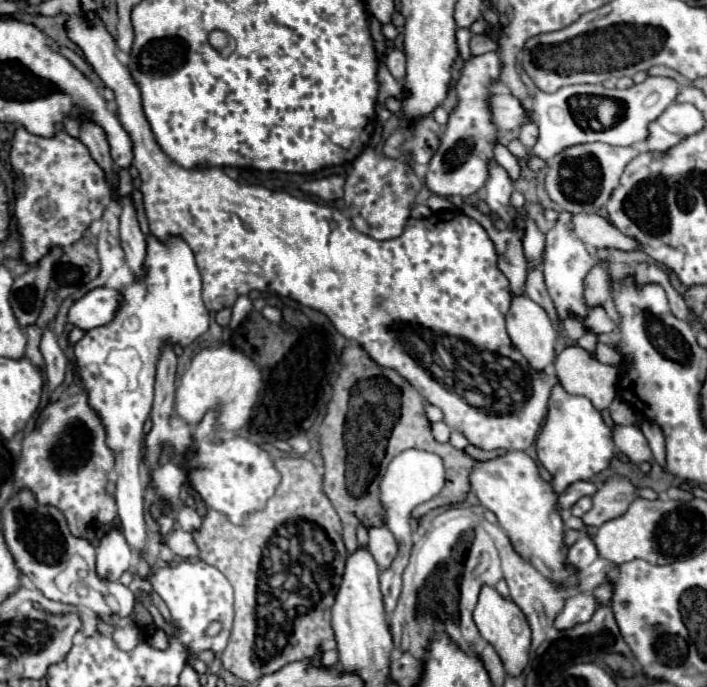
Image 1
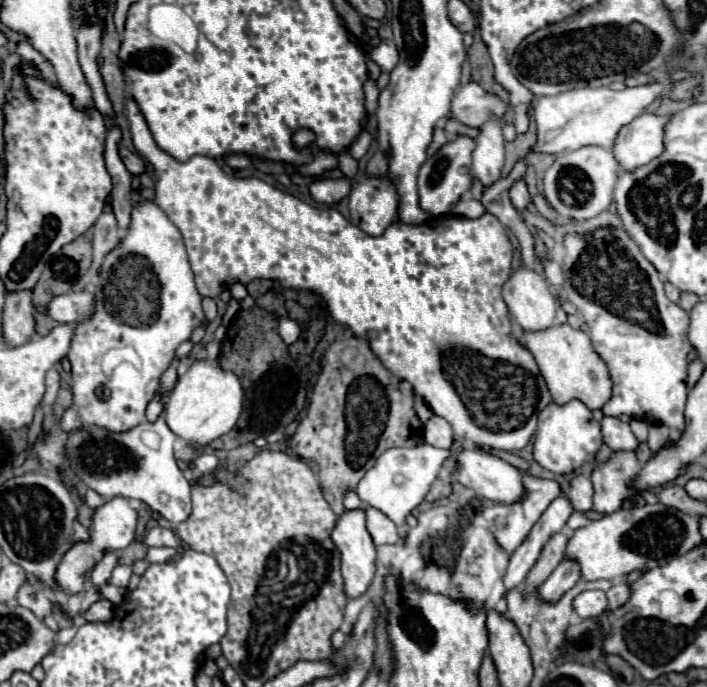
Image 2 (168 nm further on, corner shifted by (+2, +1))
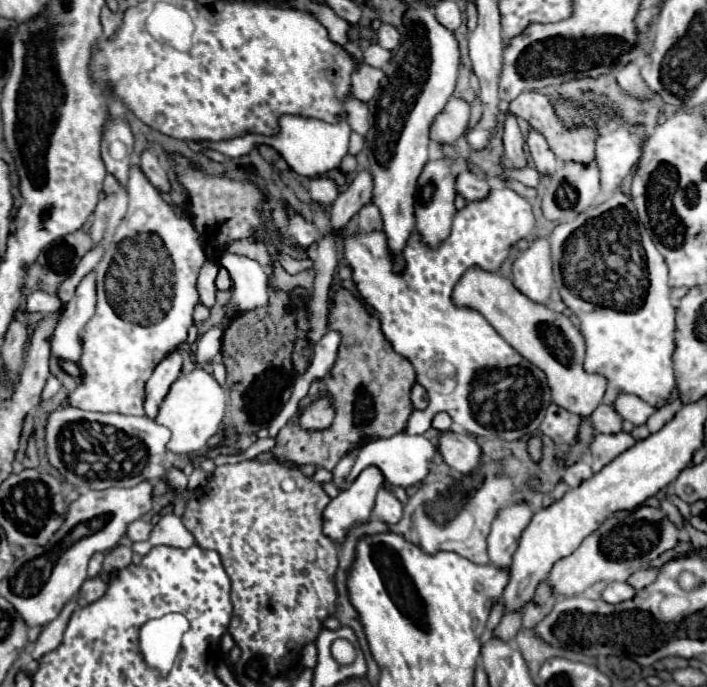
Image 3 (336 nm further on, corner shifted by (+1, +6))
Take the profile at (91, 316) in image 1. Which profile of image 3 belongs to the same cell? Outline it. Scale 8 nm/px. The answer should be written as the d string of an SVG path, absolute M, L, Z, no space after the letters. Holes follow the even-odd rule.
M33 291L25 299L25 311L27 313L33 313L33 311L55 313L55 311L59 311L59 297L43 293L43 291Z

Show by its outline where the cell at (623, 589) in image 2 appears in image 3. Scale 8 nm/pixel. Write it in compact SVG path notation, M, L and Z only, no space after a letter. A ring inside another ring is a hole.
M647 567L647 569L641 569L641 571L635 571L627 583L635 589L643 589L647 585L651 585L655 579L657 579L657 573L659 573L659 567Z

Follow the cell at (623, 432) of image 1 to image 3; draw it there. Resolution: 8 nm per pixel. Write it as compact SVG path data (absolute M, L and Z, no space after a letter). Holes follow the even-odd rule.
M601 403L591 413L591 423L593 423L593 429L599 433L619 433L623 419L617 415L617 411L611 405Z

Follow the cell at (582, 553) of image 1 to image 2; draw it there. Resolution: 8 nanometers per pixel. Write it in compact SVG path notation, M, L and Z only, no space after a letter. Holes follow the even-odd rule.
M566 558L558 564L558 568L548 576L548 580L540 586L542 600L556 602L566 590L570 590L580 580L580 564L572 558Z

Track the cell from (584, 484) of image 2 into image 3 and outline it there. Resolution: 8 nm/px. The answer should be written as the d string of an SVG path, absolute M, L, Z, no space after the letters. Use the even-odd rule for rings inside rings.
M581 459L581 461L577 461L577 463L573 463L573 465L569 465L569 467L565 469L563 481L565 481L569 487L575 487L575 485L579 485L581 481L585 481L585 479L589 479L589 477L593 477L591 465Z

